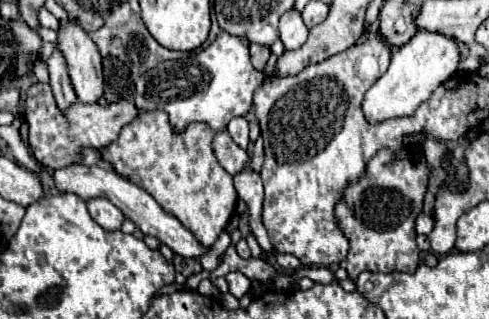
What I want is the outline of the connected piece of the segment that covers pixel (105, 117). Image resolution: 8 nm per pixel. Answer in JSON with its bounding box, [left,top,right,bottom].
[24,81,140,169]

